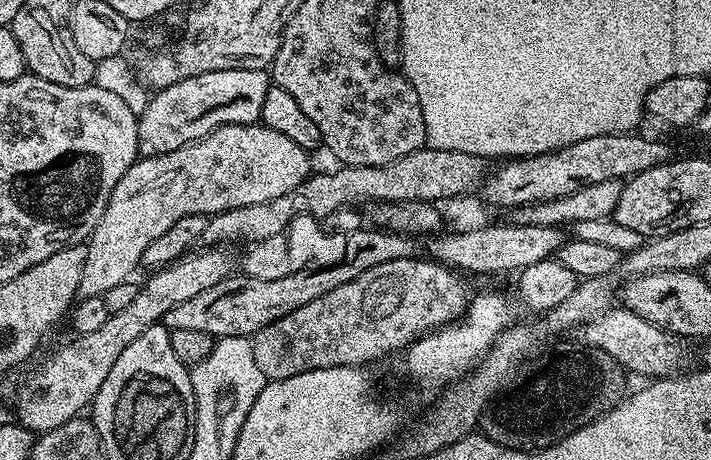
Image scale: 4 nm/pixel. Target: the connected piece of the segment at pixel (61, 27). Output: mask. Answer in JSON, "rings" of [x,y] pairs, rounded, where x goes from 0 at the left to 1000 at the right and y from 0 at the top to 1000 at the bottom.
{"rings":[[[37,13],[20,30],[14,59],[20,83],[25,83],[25,100],[31,100],[37,150],[44,163],[100,191],[122,191],[134,176],[135,141],[110,109],[110,100],[104,100],[104,74],[98,74],[96,39],[89,24],[72,26],[68,17]]]}

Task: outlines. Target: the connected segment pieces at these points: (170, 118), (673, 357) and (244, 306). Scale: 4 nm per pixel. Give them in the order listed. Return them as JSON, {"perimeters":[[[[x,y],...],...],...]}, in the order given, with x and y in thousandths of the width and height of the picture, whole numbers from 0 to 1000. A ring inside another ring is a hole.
{"perimeters":[[[[301,152],[245,178],[245,187],[224,193],[210,215],[205,239],[194,254],[194,333],[198,341],[226,339],[239,326],[250,326],[278,300],[319,270],[359,270],[368,248],[368,222],[374,222],[374,196],[380,187],[376,154]]],[[[862,665],[845,687],[837,687],[828,704],[820,707],[820,746],[840,754],[858,770],[865,787],[885,811],[896,809],[906,822],[940,822],[955,811],[962,791],[962,757],[955,737],[945,724],[909,700],[909,691],[897,691],[876,665]]],[[[506,496],[487,509],[485,548],[480,565],[467,572],[440,572],[433,585],[415,589],[406,602],[391,604],[390,611],[370,611],[352,607],[349,600],[335,596],[322,600],[307,615],[305,622],[287,630],[277,646],[245,665],[229,687],[226,702],[238,720],[280,717],[295,726],[302,737],[312,733],[354,733],[373,713],[380,700],[411,680],[422,665],[461,639],[464,630],[495,611],[504,596],[512,593],[526,578],[540,570],[578,563],[586,548],[584,520],[568,507],[549,504],[544,498]]]]}

